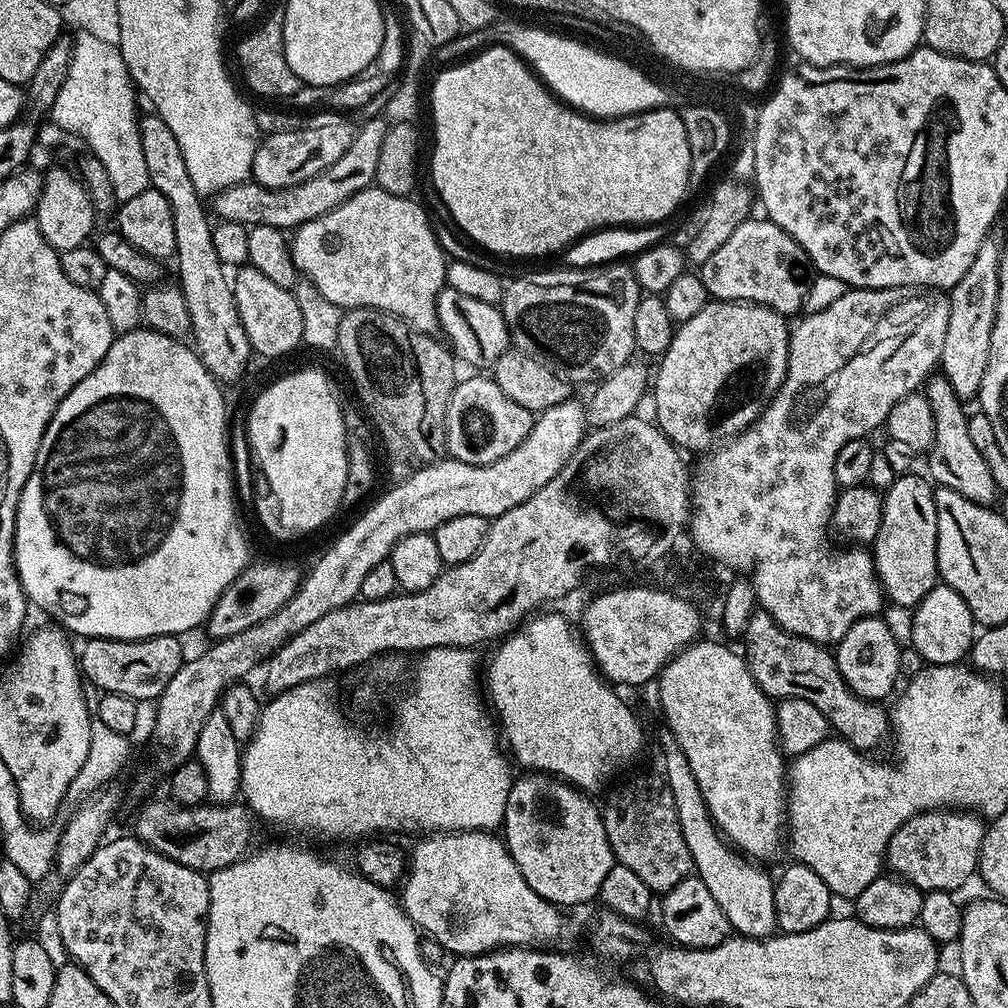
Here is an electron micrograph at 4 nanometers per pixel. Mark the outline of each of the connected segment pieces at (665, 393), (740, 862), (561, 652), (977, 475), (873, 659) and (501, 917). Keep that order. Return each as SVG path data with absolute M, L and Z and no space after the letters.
M717 300L698 310L694 318L673 331L670 346L659 357L660 369L654 372L654 420L660 431L677 448L700 452L696 454L707 453L743 432L764 413L768 401L786 378L789 335L789 321L761 304Z
M667 726L661 727L660 748L664 751L663 775L678 810L682 838L686 838L686 846L692 855L695 875L700 877L706 890L714 894L714 902L722 906L722 914L726 914L729 929L733 933L753 936L759 940L773 935L777 931L773 877L768 877L760 869L763 867L759 863L741 854L721 836L702 798L702 790L698 790L698 778L694 778L694 770L690 770L686 754L682 754L676 737Z
M544 610L525 619L515 632L495 645L496 653L488 660L486 696L498 721L503 743L515 763L517 760L524 770L536 774L558 776L567 784L592 794L599 784L606 783L639 754L644 744L644 732L631 706L600 675L600 669L577 625L573 621L572 625L566 617L556 612L548 611L552 610Z
M942 374L933 375L927 381L926 395L930 410L934 410L934 442L926 453L929 472L927 475L939 487L954 490L962 494L962 498L970 498L985 506L995 505L998 489L990 475L990 466L982 462L982 454L978 454L974 442L970 439L969 413L964 412L965 405L954 394L950 382Z
M874 615L854 622L854 626L846 630L840 643L835 645L834 655L846 686L850 686L854 694L858 694L864 700L884 702L887 701L888 695L891 697L897 691L896 679L901 679L902 676L900 671L902 644L901 641L896 641L891 626L880 619L879 615Z
M491 831L482 832L454 832L451 834L428 834L413 846L412 852L410 848L410 859L408 862L408 870L402 881L402 907L408 917L412 919L412 923L416 925L421 933L427 934L438 941L445 953L455 954L457 957L462 956L481 956L484 952L495 952L498 948L505 946L510 948L538 948L543 949L545 946L552 946L556 939L564 932L564 916L559 907L549 904L547 900L542 899L530 885L526 882L526 878L522 878L522 870L518 870L518 866L514 862L514 858L508 852L508 846L504 843L499 835L493 834Z

